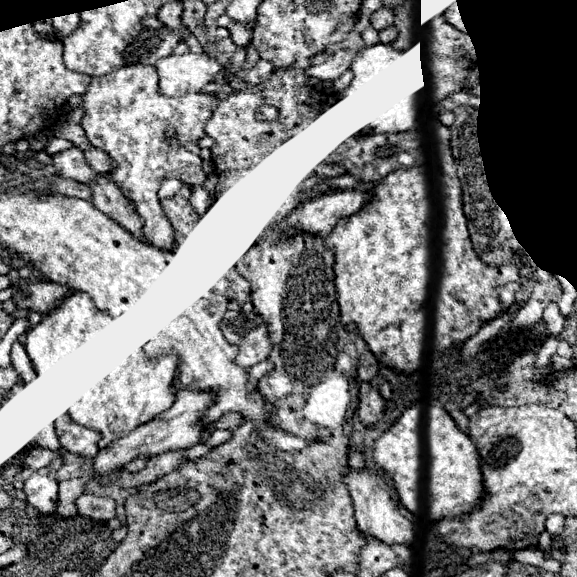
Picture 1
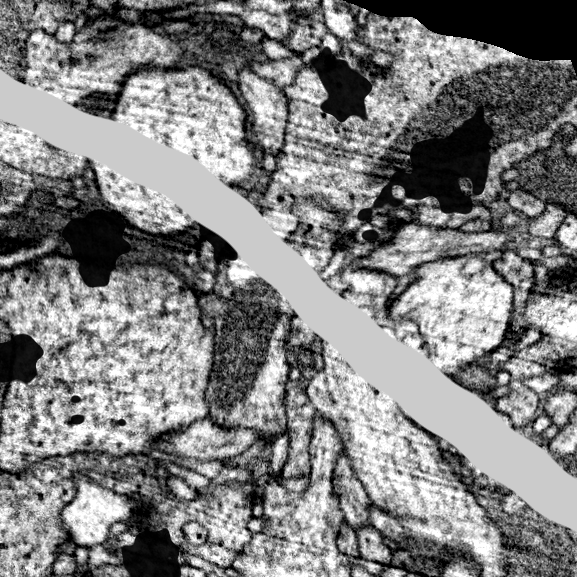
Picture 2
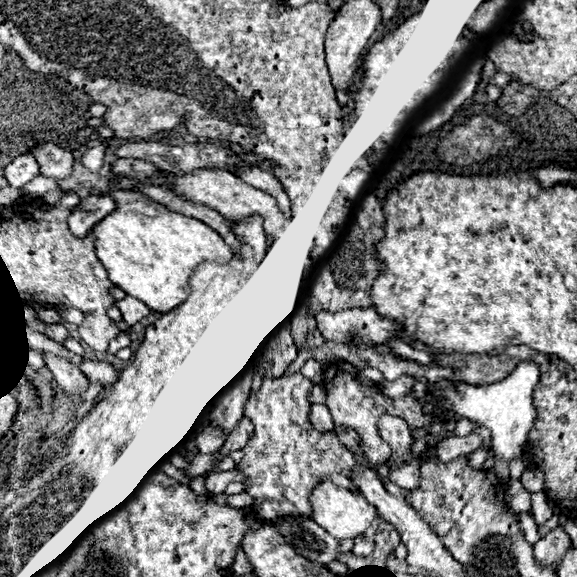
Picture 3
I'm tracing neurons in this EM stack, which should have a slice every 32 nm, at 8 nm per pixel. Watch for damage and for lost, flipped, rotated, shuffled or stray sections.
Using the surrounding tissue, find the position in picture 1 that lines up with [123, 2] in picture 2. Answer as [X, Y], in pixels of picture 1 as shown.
[509, 563]

